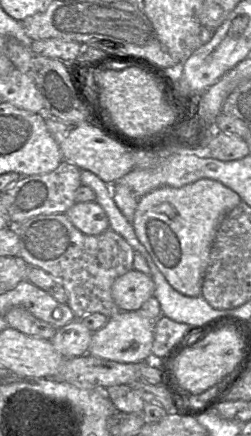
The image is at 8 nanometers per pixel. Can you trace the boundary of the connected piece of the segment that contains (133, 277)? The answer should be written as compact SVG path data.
M132 269L114 281L111 293L121 311L136 312L154 296L155 284L151 275Z

